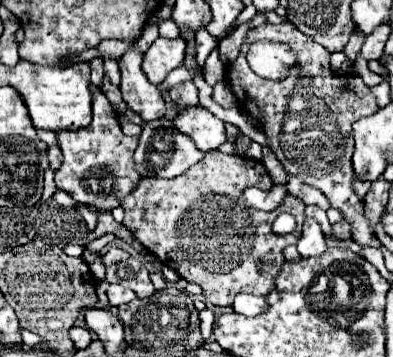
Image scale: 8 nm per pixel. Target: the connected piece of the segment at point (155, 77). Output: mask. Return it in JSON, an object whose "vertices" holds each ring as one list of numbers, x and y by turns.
{"vertices":[[158,37,144,53,144,63,142,63,142,71,146,73,150,83,154,85,162,83,172,69,180,67,184,59,184,49,186,49,186,41,182,37,178,39]]}

